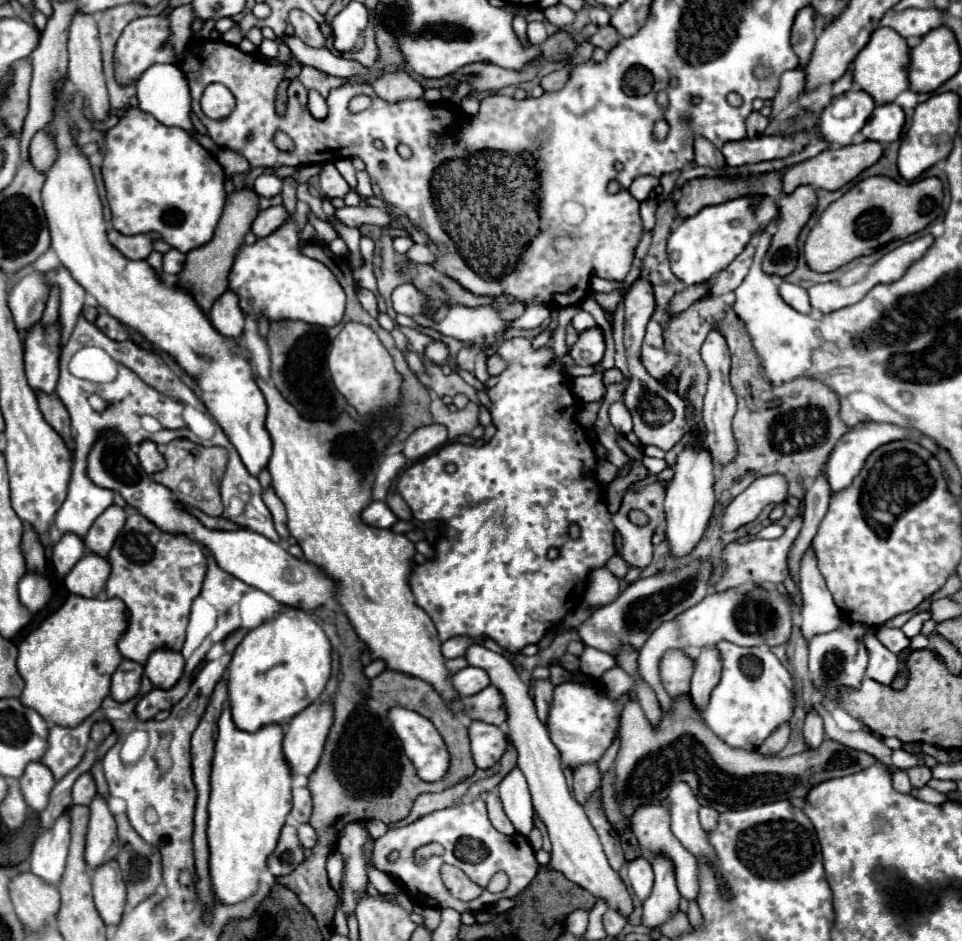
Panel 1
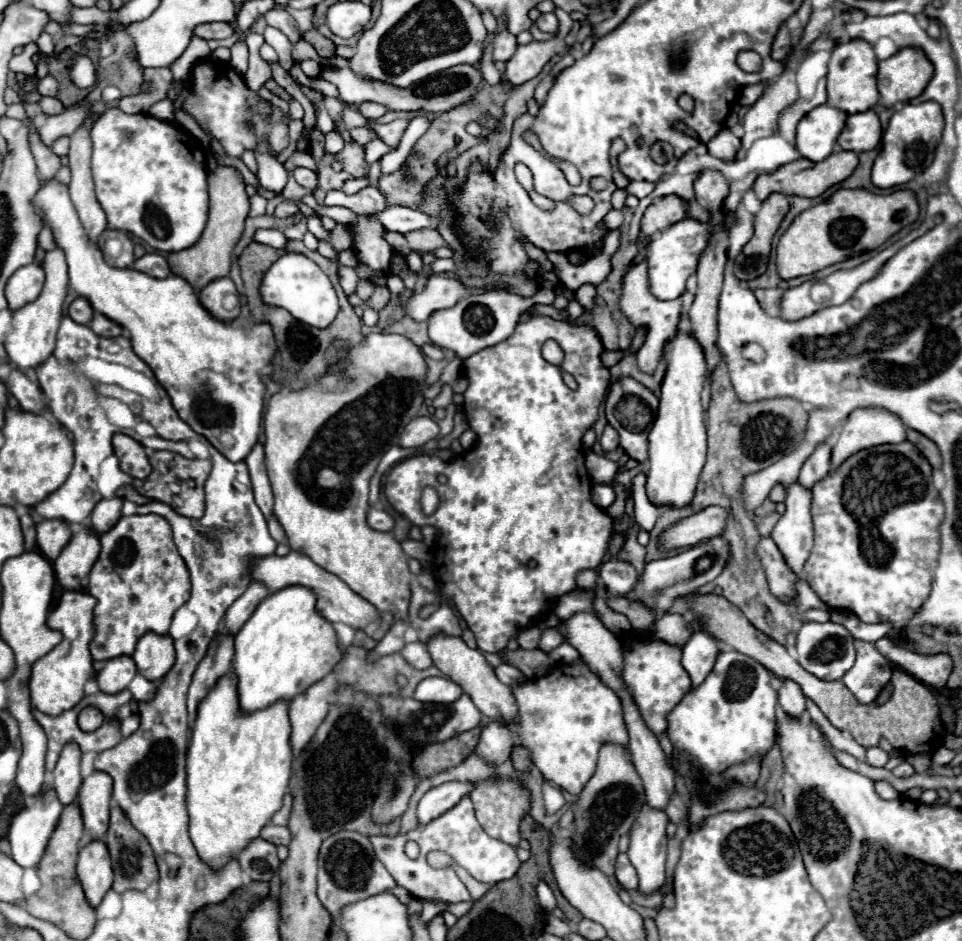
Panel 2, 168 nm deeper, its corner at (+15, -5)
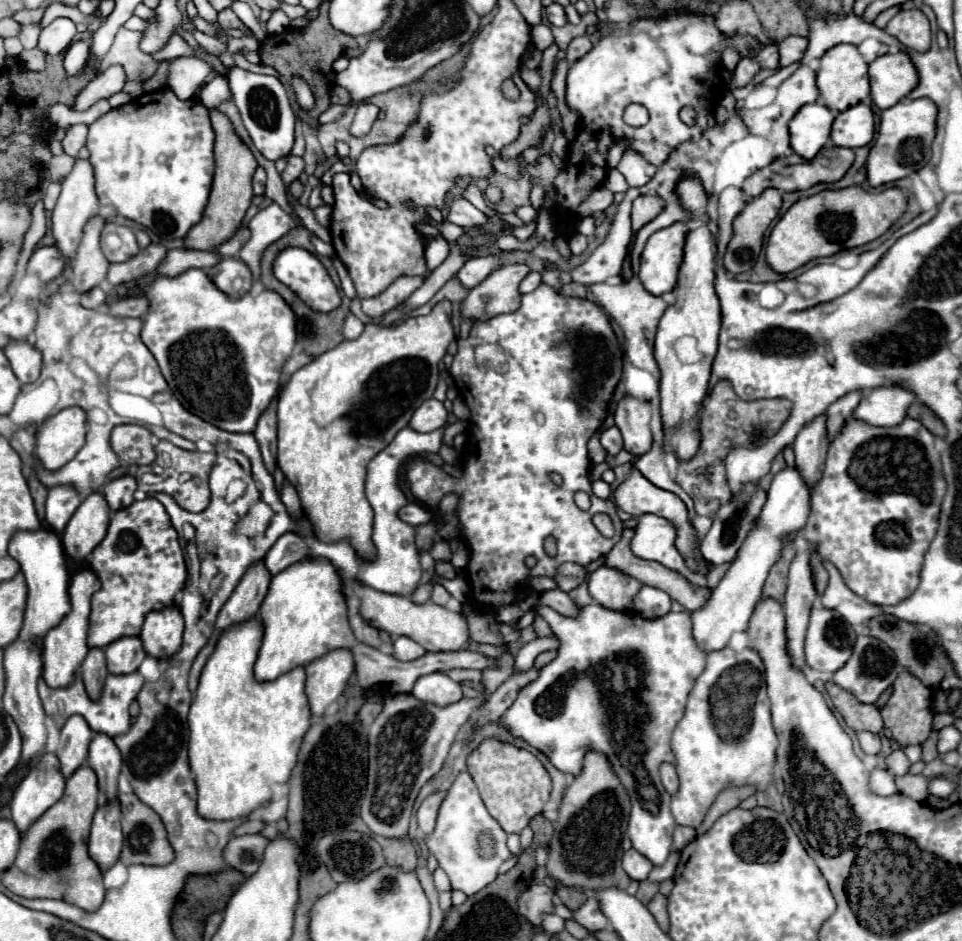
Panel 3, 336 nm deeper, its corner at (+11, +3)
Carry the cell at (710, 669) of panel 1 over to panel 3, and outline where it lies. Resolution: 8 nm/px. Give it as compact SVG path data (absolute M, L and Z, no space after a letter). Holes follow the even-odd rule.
M784 468L776 474L772 480L772 486L768 490L768 500L758 516L758 524L754 530L750 530L746 542L738 550L736 560L730 564L730 570L722 578L722 582L712 590L710 600L704 608L692 612L694 622L694 640L700 650L716 652L720 648L731 647L734 650L749 646L747 633L750 616L756 608L756 602L760 600L760 592L764 586L764 580L768 576L768 570L772 564L780 558L782 542L790 532L798 532L806 526L808 514L810 514L810 494L806 484L802 482L796 468Z

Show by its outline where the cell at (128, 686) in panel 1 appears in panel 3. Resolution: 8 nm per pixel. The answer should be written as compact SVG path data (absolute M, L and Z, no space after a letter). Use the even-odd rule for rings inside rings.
M134 636L120 638L104 648L106 664L110 674L132 674L138 670L140 662L146 658L146 652L142 648L142 642Z

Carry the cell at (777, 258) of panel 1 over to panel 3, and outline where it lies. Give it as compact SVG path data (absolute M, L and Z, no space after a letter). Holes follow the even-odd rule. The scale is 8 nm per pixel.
M768 188L760 196L756 196L752 202L748 202L746 208L738 214L738 218L734 220L734 236L732 236L732 240L728 244L728 250L726 250L726 256L724 256L724 266L730 274L746 272L756 264L756 260L762 252L764 232L768 230L770 222L778 216L780 206L782 206L782 194L776 188Z

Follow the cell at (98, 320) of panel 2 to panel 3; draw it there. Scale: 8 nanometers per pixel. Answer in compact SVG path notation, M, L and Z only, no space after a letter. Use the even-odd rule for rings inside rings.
M120 298L108 300L108 312L116 318L142 318L146 314L146 298Z

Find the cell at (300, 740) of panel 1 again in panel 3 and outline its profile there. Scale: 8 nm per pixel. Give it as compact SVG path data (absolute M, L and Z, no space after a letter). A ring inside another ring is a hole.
M344 648L332 650L306 666L306 696L312 716L322 716L342 696L352 672L354 660L350 650Z

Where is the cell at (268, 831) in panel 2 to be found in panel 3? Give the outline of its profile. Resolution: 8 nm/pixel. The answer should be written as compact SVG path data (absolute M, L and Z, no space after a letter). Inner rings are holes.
M250 818L250 820L246 820L244 824L240 824L236 830L234 830L234 836L238 834L258 834L258 832L262 832L262 828L266 826L266 822L262 822L262 820L258 820L258 818Z

